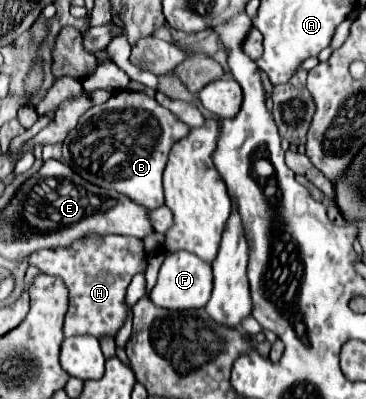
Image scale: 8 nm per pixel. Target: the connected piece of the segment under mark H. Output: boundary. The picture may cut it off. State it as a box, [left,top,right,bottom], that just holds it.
[30,234,146,336]

